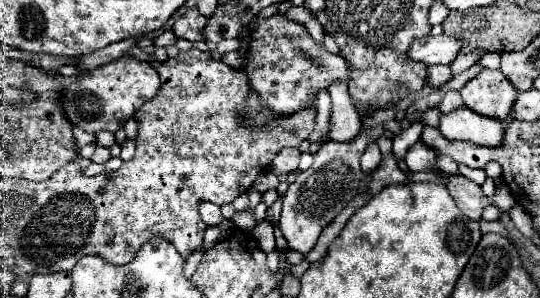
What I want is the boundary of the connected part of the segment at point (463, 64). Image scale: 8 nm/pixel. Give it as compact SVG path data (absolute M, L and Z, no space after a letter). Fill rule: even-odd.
M477 50L473 54L459 54L459 58L451 64L451 70L455 70L455 74L459 74L459 72L467 70L469 66L473 66L475 62L479 62L485 54L487 54L487 50Z

